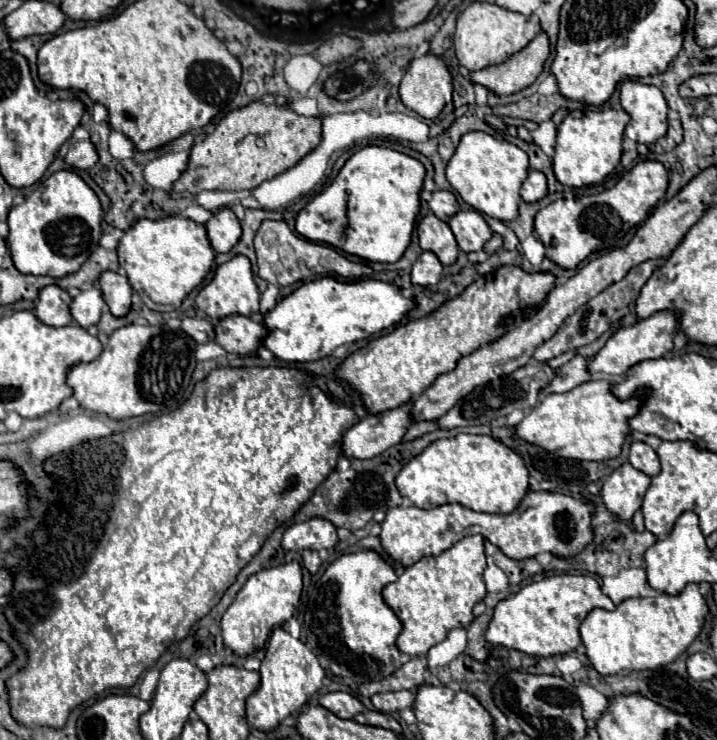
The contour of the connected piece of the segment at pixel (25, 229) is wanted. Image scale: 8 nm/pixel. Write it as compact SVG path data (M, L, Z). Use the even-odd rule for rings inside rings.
M71 170L51 174L7 216L7 246L17 270L33 276L65 278L81 268L101 238L101 204L95 192Z

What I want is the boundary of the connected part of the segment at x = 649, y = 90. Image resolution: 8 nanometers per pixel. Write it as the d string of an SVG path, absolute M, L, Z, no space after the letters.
M625 80L621 84L621 106L629 114L625 136L637 144L651 144L667 132L669 106L659 88Z

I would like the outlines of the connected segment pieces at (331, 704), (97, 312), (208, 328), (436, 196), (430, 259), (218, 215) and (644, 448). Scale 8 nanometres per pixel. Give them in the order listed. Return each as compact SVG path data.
M329 692L319 696L319 704L343 720L351 720L355 714L365 710L365 706L347 692Z
M95 288L83 290L71 304L71 314L75 322L83 328L89 328L91 324L97 324L101 318L101 308L103 308L103 292Z
M185 318L181 322L181 328L189 336L193 336L195 342L199 342L199 344L213 342L213 338L215 338L215 326L209 324L209 320L205 320L205 318L201 318L201 320L199 318Z
M435 190L433 192L433 198L429 202L429 208L431 212L443 220L443 222L449 222L457 210L459 210L459 204L457 204L457 198L451 194L451 192L441 192L441 190Z
M423 252L413 264L411 282L419 286L433 286L441 280L441 274L443 274L443 266L437 260L437 256L433 256L433 252Z
M221 208L219 212L215 212L205 228L215 252L227 254L241 238L241 224L231 208Z
M633 442L631 450L629 450L629 464L637 470L641 470L647 476L657 476L661 472L659 466L659 458L655 454L655 450L645 444L645 442Z

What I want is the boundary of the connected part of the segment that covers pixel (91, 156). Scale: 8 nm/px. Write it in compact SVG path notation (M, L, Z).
M85 140L85 142L73 142L67 150L67 156L65 156L65 162L77 170L89 170L97 164L97 152L95 152L95 146Z

